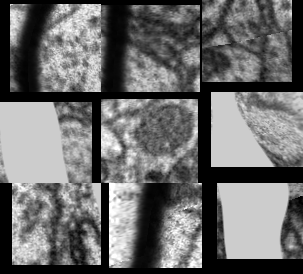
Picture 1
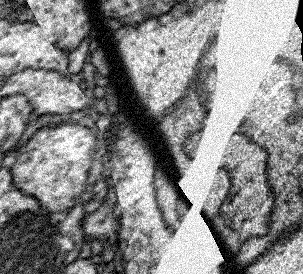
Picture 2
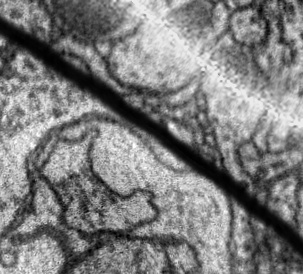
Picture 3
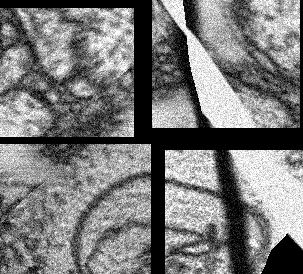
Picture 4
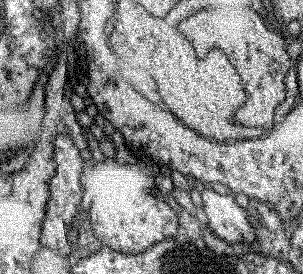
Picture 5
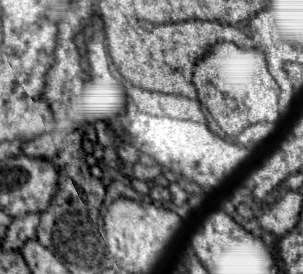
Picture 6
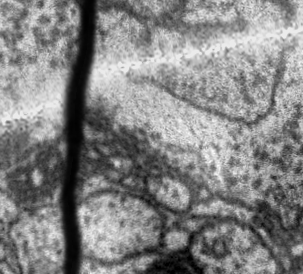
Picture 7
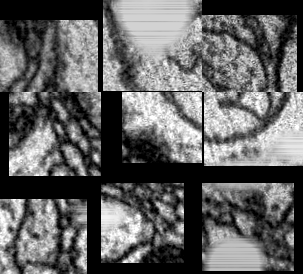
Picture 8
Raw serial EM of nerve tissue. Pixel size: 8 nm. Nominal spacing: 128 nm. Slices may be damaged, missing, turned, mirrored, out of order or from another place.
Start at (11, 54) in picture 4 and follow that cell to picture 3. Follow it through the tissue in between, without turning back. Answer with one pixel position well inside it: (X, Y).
(245, 23)

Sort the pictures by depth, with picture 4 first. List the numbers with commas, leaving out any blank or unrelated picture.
4, 2, 8, 5, 3, 6, 1, 7

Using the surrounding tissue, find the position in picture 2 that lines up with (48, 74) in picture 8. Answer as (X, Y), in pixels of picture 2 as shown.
(138, 16)

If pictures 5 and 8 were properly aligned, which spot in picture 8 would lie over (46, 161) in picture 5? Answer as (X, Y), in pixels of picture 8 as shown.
(38, 145)

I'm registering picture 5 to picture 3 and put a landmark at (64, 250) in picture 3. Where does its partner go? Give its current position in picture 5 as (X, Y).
(267, 8)

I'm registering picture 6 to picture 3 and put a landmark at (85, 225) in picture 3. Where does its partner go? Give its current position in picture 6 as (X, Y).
(260, 46)

